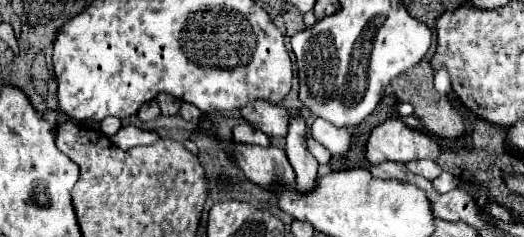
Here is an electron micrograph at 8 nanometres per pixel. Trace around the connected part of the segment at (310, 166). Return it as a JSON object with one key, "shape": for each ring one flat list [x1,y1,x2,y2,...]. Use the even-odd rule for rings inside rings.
{"shape":[[293,115,289,121,289,133,287,133,287,157,291,167,297,175,297,189,305,191,311,189,317,181,317,167,319,163,311,157,311,151,307,149,307,125,301,115]]}

